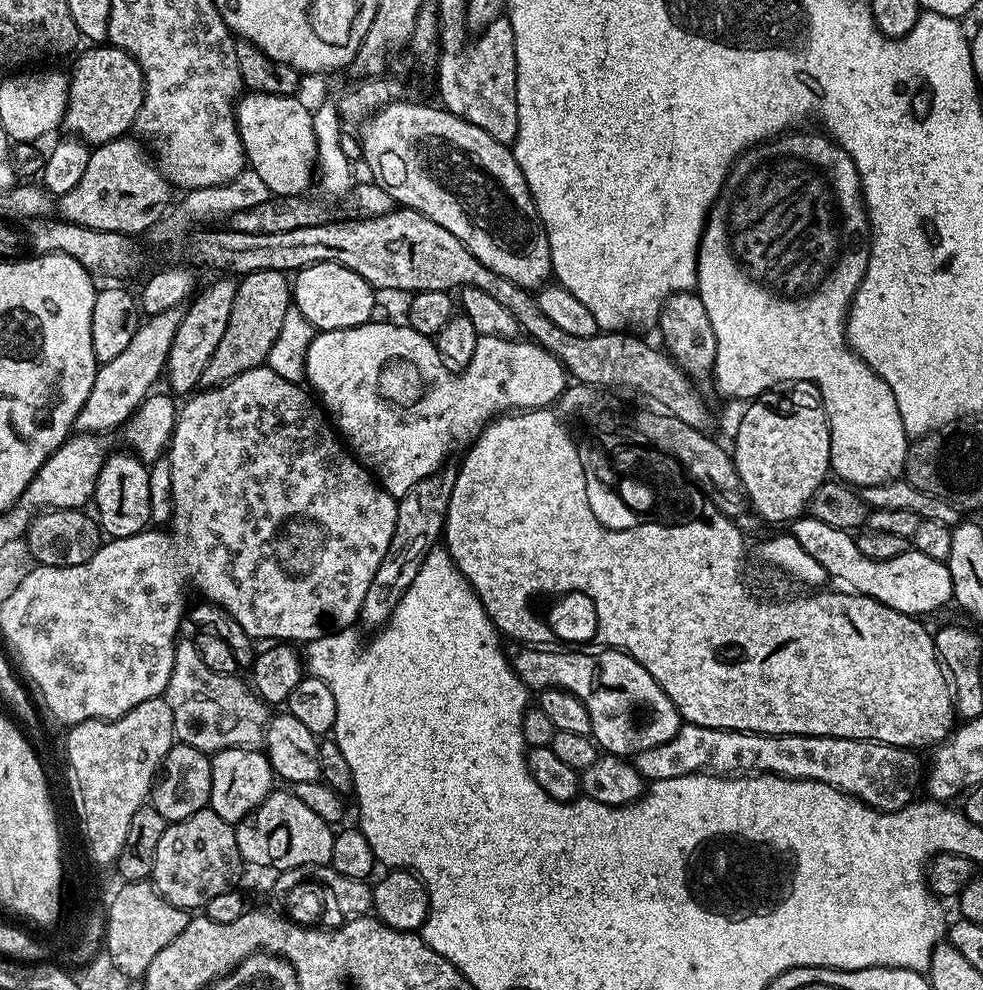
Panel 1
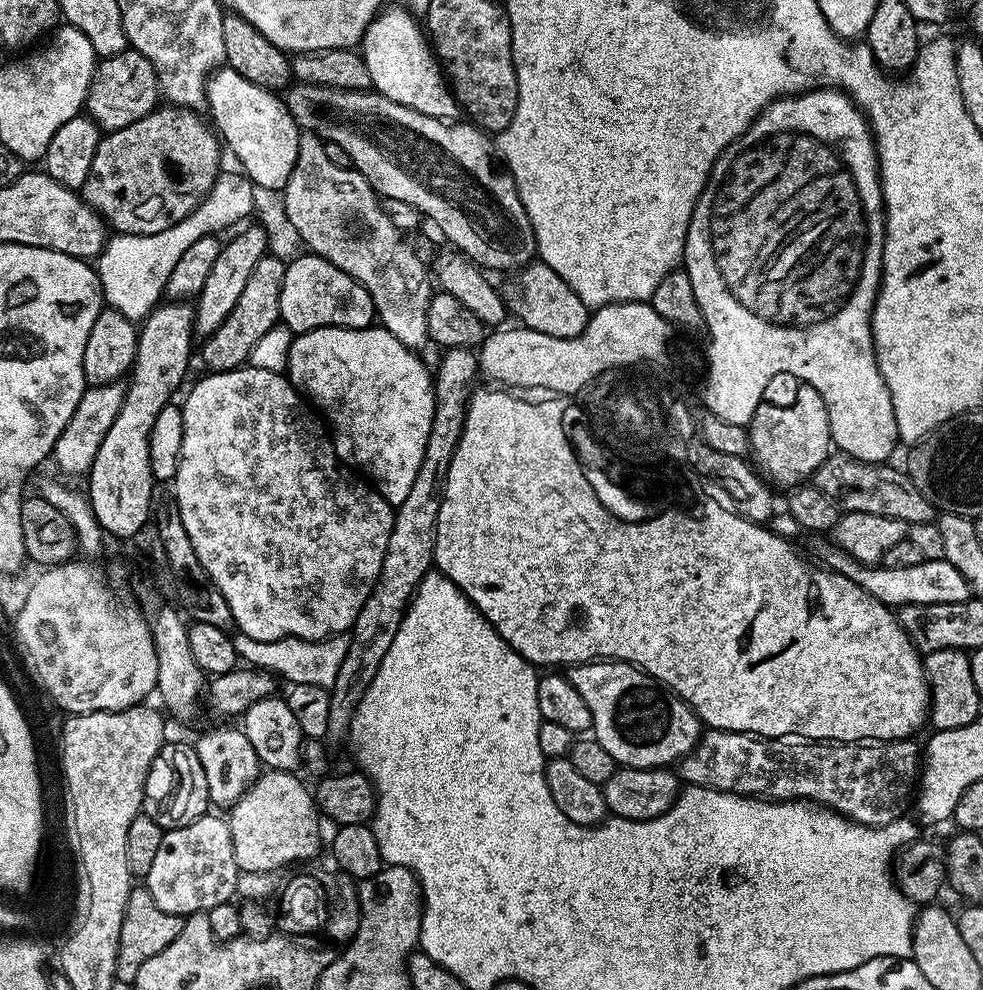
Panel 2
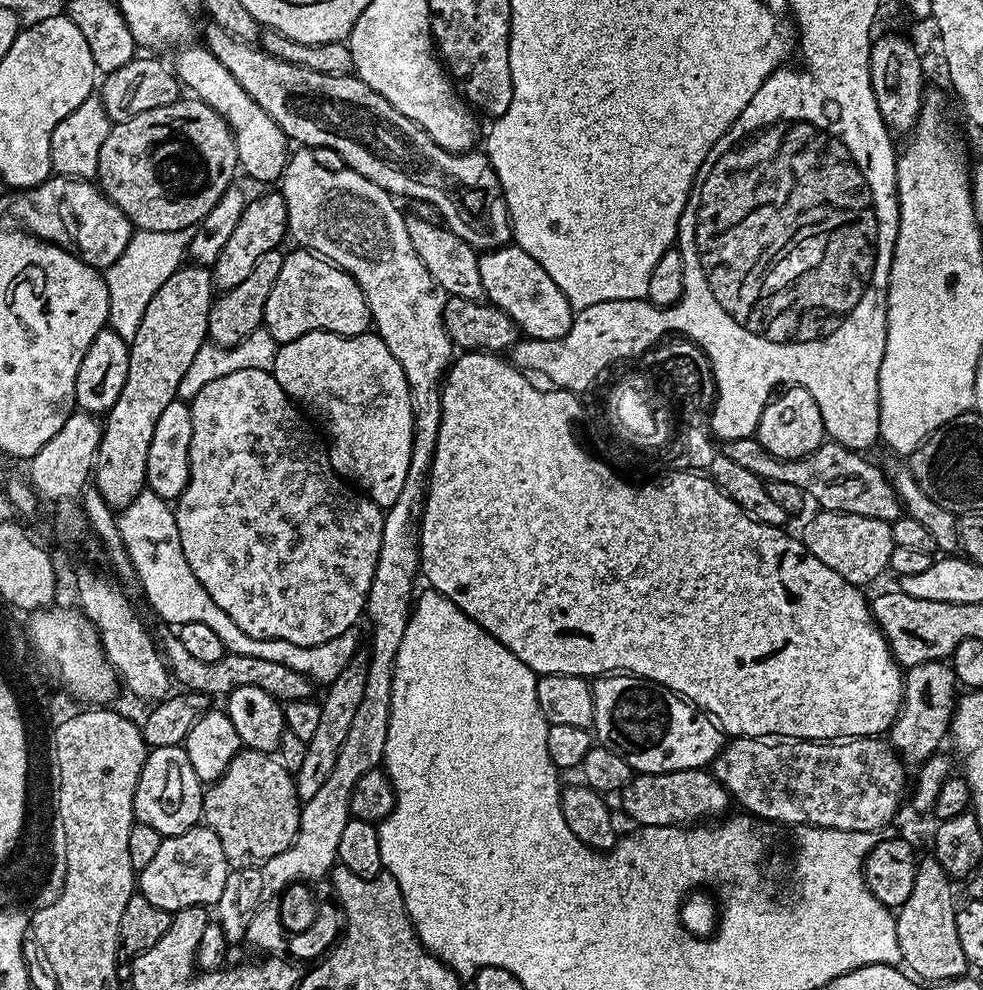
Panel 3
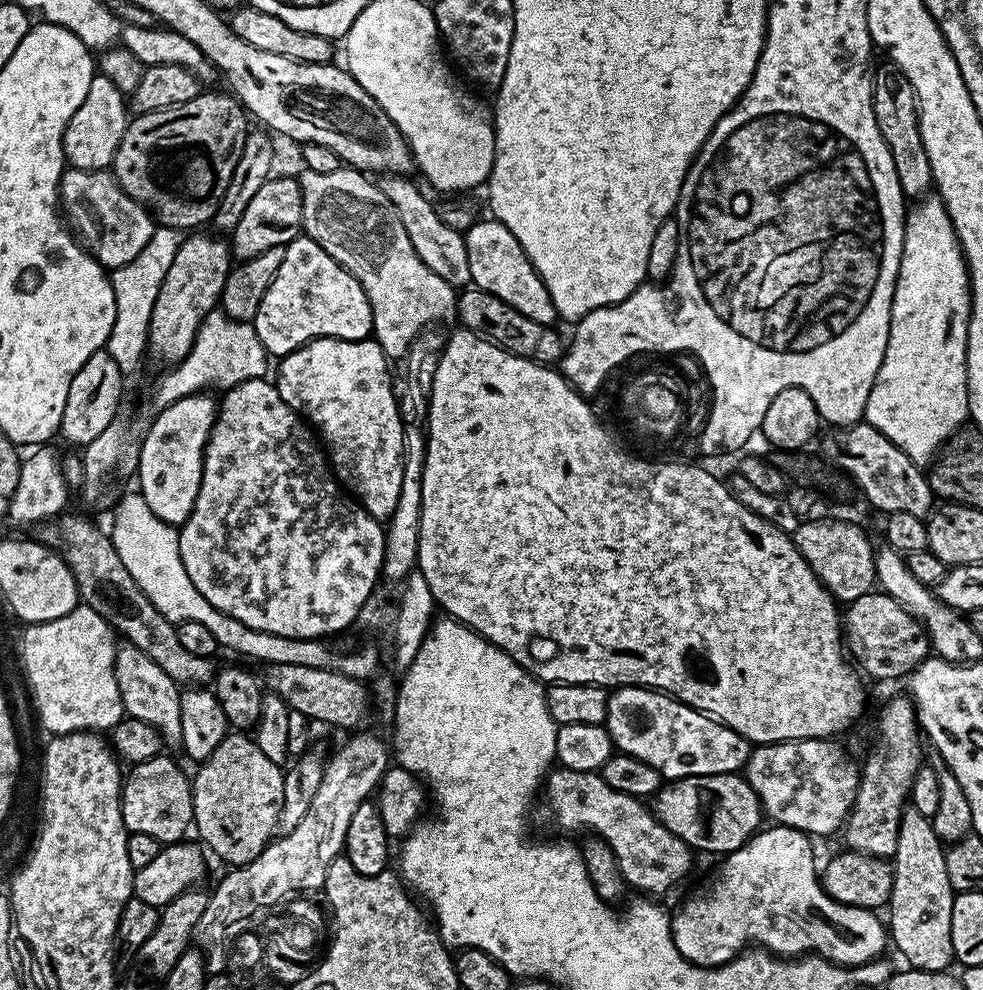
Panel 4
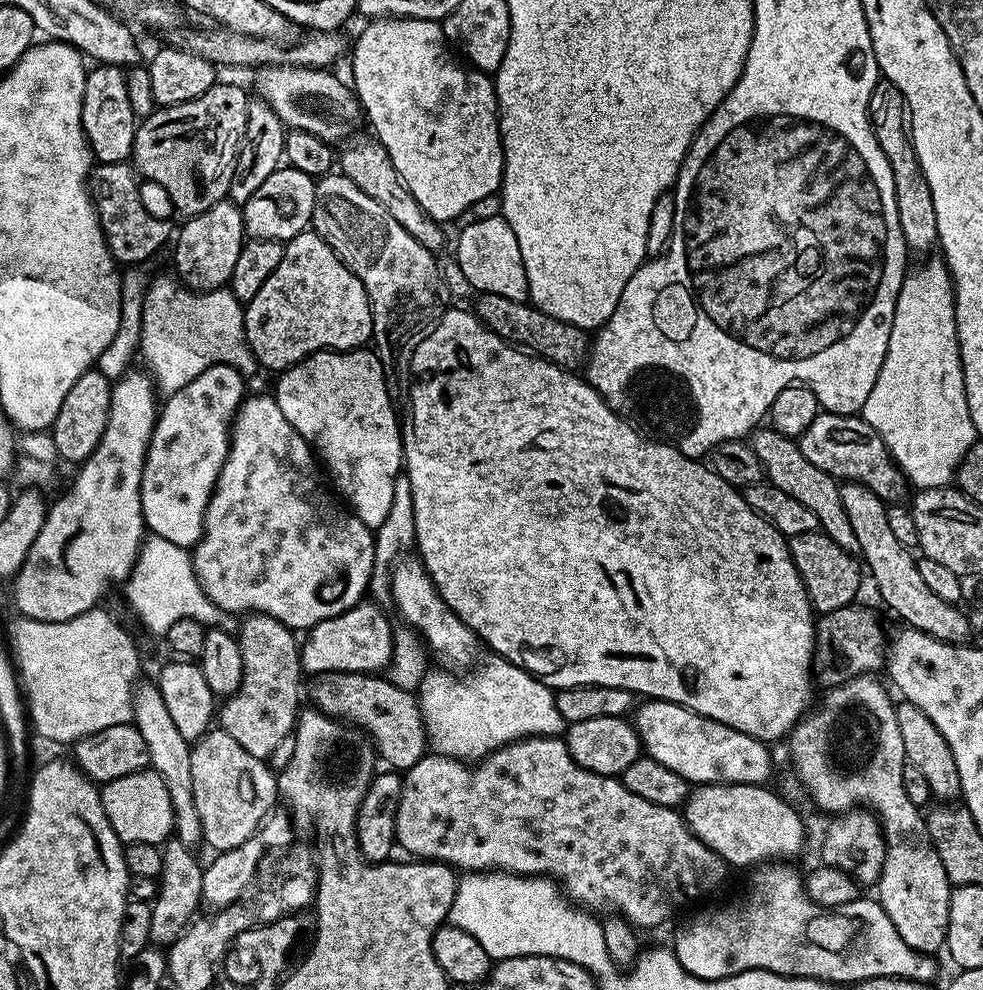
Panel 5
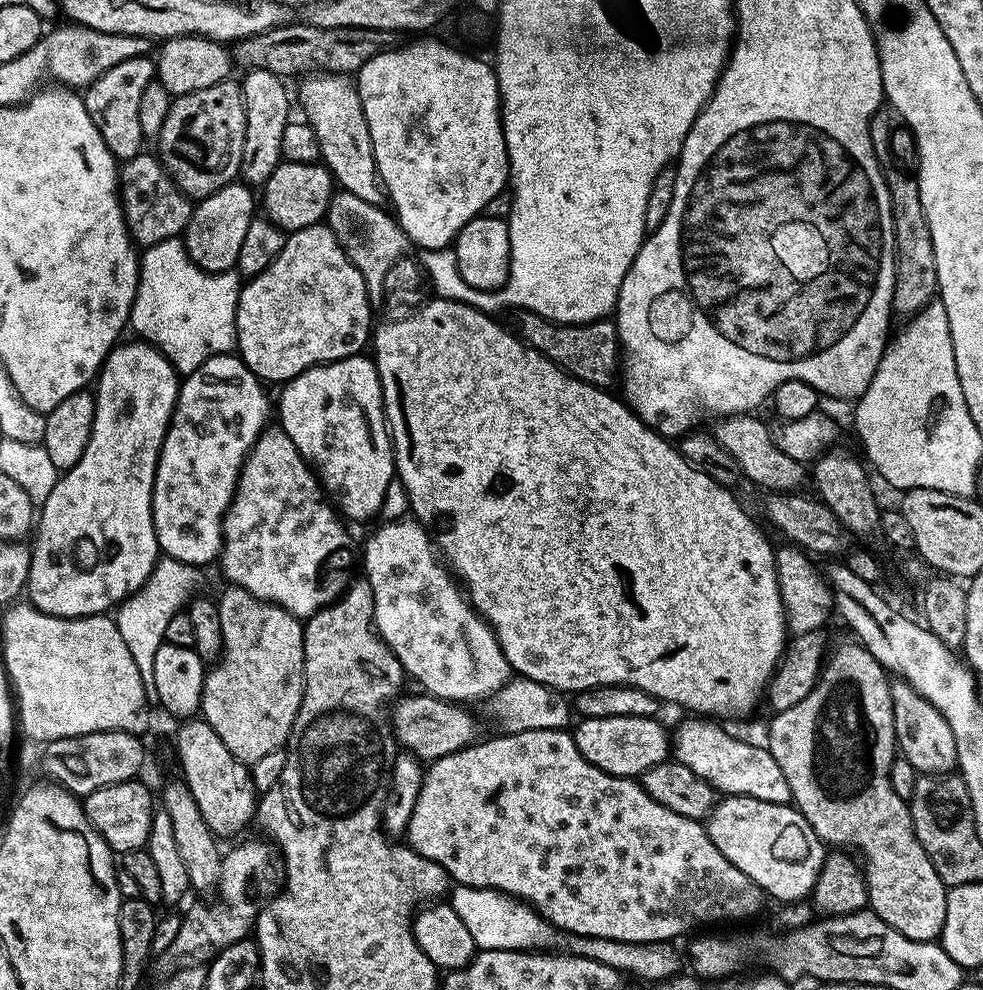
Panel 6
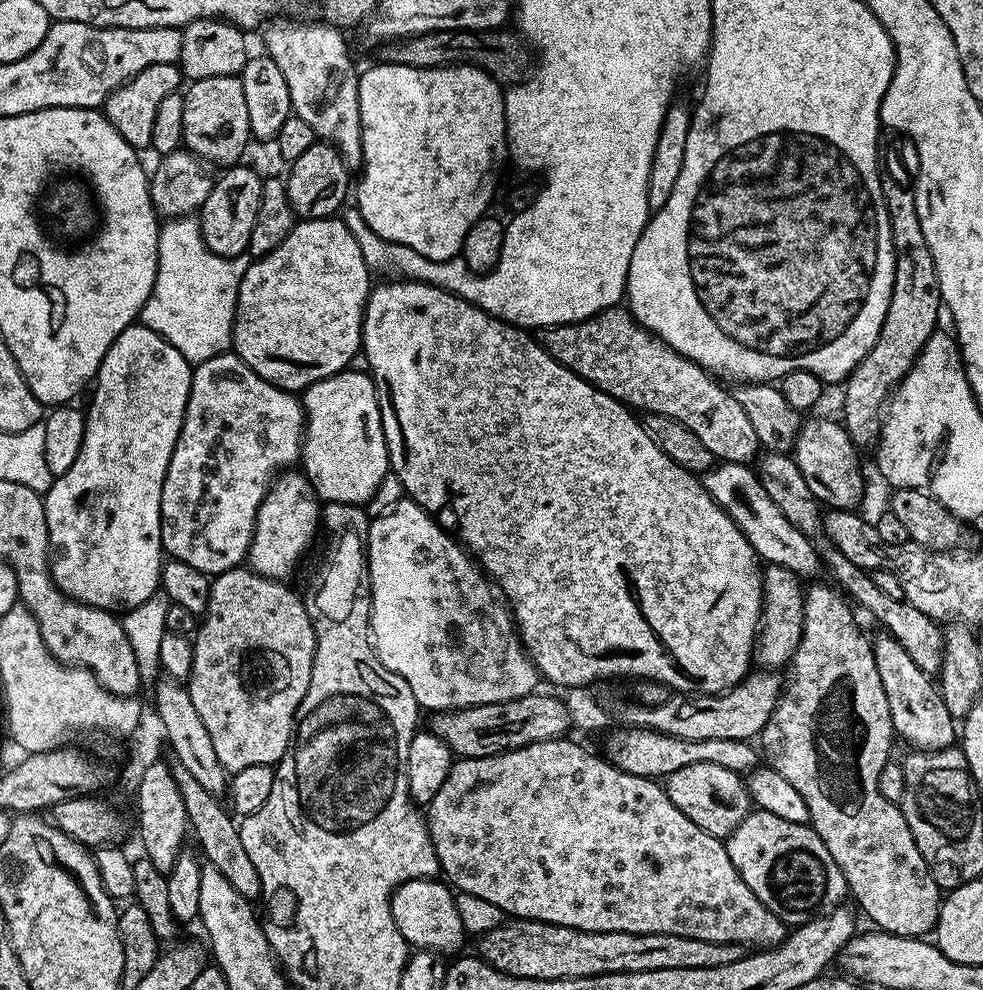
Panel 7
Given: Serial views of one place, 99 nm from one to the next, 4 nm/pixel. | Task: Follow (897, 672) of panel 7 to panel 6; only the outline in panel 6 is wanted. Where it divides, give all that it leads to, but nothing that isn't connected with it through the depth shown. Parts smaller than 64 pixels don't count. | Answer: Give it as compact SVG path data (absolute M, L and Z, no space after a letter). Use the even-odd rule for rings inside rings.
M893 679L891 685L894 730L899 755L906 762L910 762L910 766L914 766L917 774L942 776L951 773L957 767L958 742L954 742L954 730L950 728L950 722L946 722L946 718L942 718L942 714L938 714L938 710L905 680Z

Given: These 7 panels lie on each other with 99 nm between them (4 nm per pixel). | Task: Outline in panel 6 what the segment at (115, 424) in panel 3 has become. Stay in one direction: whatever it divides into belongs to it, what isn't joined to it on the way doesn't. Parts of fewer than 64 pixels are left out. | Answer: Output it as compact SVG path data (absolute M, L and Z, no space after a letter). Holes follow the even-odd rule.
M243 182L222 186L192 209L188 227L182 233L186 250L197 266L207 272L231 272L238 262L238 249L242 247L246 229L257 215L258 200L252 197L253 189Z

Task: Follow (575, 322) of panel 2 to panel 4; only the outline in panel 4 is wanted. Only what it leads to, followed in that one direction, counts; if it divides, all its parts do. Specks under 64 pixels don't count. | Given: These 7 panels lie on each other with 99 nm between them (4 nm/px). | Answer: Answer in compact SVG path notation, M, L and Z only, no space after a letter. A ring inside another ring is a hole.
M477 219L476 223L464 232L472 284L486 290L486 294L494 294L494 298L502 298L506 306L514 306L518 314L526 314L526 318L534 318L534 322L555 325L558 317L554 302L550 298L550 290L546 290L526 250L522 250L518 238L514 238L514 234L510 234L510 230L500 220L484 219Z

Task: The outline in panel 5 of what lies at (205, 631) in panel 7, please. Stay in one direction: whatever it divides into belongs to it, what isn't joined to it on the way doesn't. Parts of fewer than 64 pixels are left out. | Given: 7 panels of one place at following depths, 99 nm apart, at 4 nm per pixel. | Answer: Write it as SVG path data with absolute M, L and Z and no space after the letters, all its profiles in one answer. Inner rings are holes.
M248 614L239 621L238 639L242 650L242 686L227 701L226 730L246 754L267 761L281 739L293 735L296 717L301 711L300 696L296 693L300 666L300 644L297 633L278 618Z

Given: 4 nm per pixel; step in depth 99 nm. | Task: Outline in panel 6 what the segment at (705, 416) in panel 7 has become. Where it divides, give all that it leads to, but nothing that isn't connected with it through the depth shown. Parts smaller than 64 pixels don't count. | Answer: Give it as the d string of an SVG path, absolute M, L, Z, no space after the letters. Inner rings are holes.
M512 310L507 316L507 327L519 340L542 353L548 360L553 360L572 376L603 389L609 387L608 383L615 376L617 379L622 353L616 325L611 319L593 320L591 324L555 324L553 320L547 320L533 312ZM745 414L742 416L726 416L715 421L714 435L716 440L730 454L737 469L748 480L753 480L760 488L769 488L769 493L796 492L806 484L806 468L803 463L790 454L782 454L772 437L771 427L759 420L759 415Z

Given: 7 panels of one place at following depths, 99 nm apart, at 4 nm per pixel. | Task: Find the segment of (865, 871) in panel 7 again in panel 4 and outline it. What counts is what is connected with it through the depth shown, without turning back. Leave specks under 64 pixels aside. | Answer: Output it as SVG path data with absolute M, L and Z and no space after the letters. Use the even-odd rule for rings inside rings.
M908 806L904 809L904 817L898 830L898 846L891 861L892 866L892 896L886 905L886 924L890 929L890 940L902 955L908 959L907 963L913 968L942 972L953 967L954 942L950 934L950 918L952 917L952 902L954 893L950 886L950 877L946 874L946 848L934 834L931 819L918 810Z

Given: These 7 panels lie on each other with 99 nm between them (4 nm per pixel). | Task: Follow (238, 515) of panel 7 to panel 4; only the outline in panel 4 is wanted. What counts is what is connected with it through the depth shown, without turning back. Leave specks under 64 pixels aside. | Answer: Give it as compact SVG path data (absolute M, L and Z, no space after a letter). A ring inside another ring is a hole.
M197 394L178 398L178 402L155 413L153 425L142 443L138 491L162 522L182 525L190 518L190 510L194 510L194 498L198 498L198 486L202 482L204 447L216 421L217 407L215 395Z

